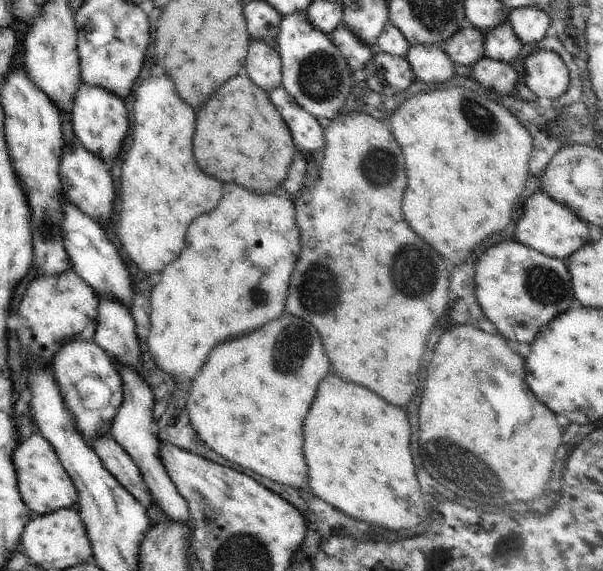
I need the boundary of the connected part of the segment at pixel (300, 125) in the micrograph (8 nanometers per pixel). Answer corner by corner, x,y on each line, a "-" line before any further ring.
283,83
271,91
269,99
277,107
279,115
283,117
283,121
289,125
289,129
293,133
293,141
295,141
299,153
303,153
305,157
310,158
313,153
323,149
323,145
326,142
324,138
324,122
307,113
285,91

